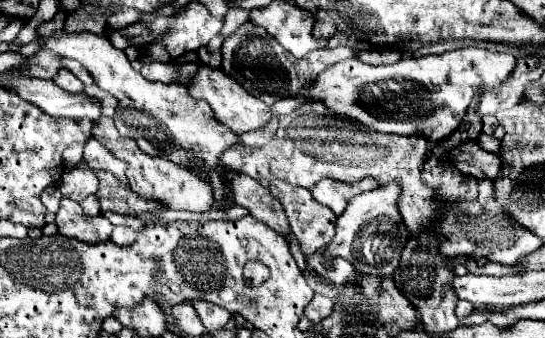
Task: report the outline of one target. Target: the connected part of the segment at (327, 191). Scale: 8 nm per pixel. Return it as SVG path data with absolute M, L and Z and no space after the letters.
M369 177L361 179L359 183L351 183L351 185L339 183L333 179L323 179L311 189L311 195L319 203L325 203L325 207L329 207L339 217L345 211L351 197L355 197L357 193L363 193L363 191L373 191L375 187L379 187L377 181L373 181Z

